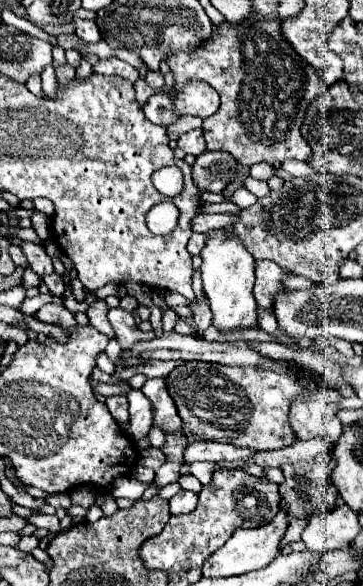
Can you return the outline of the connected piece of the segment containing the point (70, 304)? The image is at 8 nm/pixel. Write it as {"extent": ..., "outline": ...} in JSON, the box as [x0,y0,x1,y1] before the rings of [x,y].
{"extent":[63,288,88,313],"outline":[[[65,288],[63,296],[68,296],[68,299],[66,300],[66,308],[71,313],[77,313],[77,312],[87,312],[88,304],[86,302],[79,303],[75,300],[73,297],[73,294],[71,292],[71,289]]]}

